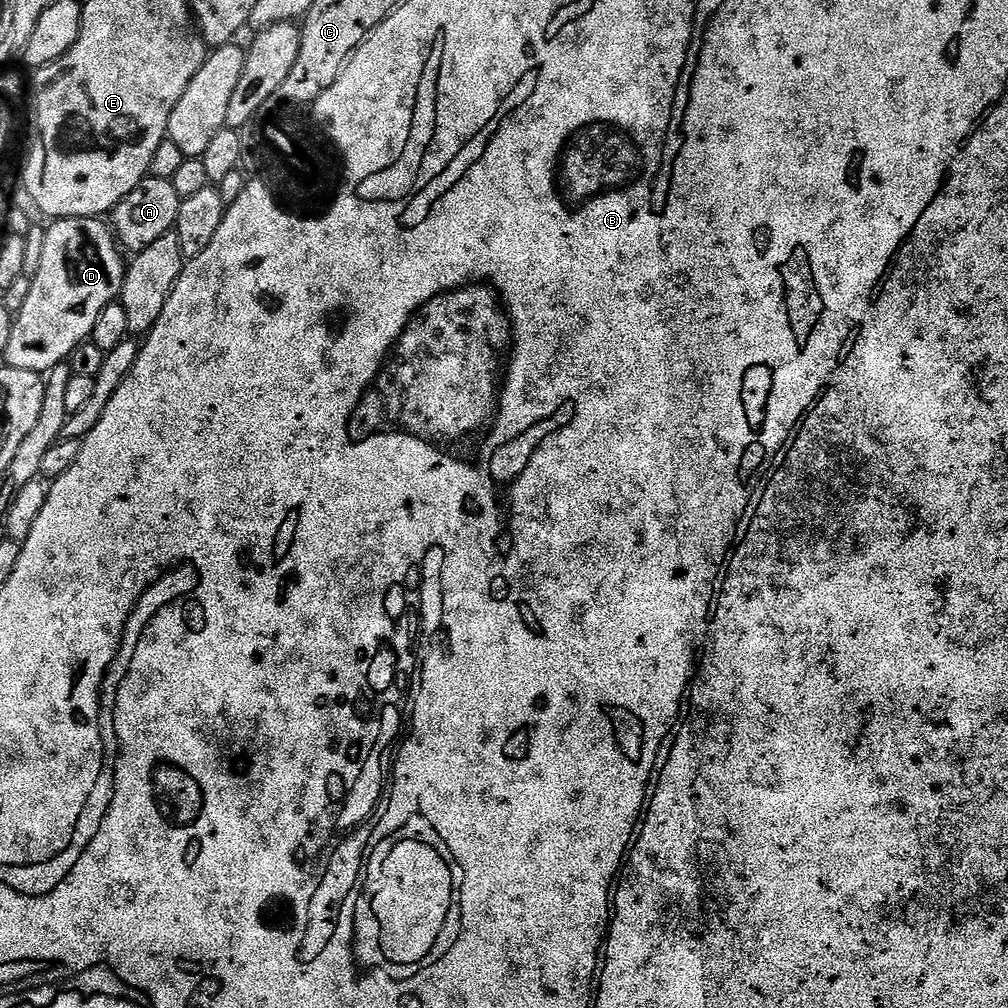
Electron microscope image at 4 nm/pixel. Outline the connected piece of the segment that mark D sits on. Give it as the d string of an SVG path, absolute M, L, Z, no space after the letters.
M75 216L49 223L46 243L42 246L42 263L31 277L32 285L26 303L20 312L15 313L10 342L2 353L3 363L9 368L41 374L47 374L54 366L65 363L74 349L91 337L94 322L98 322L98 314L102 314L102 310L106 310L106 306L113 304L119 297L126 271L126 260L123 258L111 227L103 219Z

